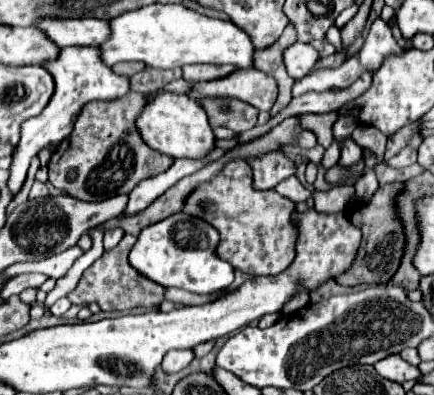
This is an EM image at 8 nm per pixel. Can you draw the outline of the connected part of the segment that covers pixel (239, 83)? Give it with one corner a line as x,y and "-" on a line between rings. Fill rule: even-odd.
238,69
224,79
198,83
196,89
190,93
192,99
200,99
202,95
236,97
260,111
270,111
278,97
278,81
258,69

